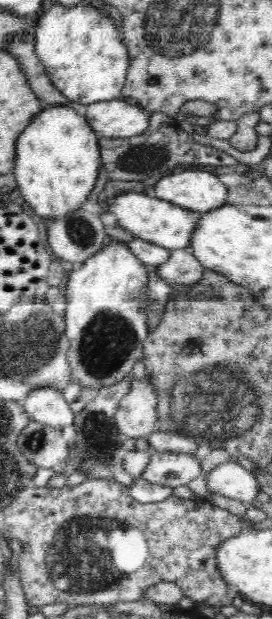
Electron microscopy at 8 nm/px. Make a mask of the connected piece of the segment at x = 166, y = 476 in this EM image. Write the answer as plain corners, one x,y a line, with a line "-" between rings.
189,452
150,453
141,479
161,486
187,486
190,481
202,475
200,456

